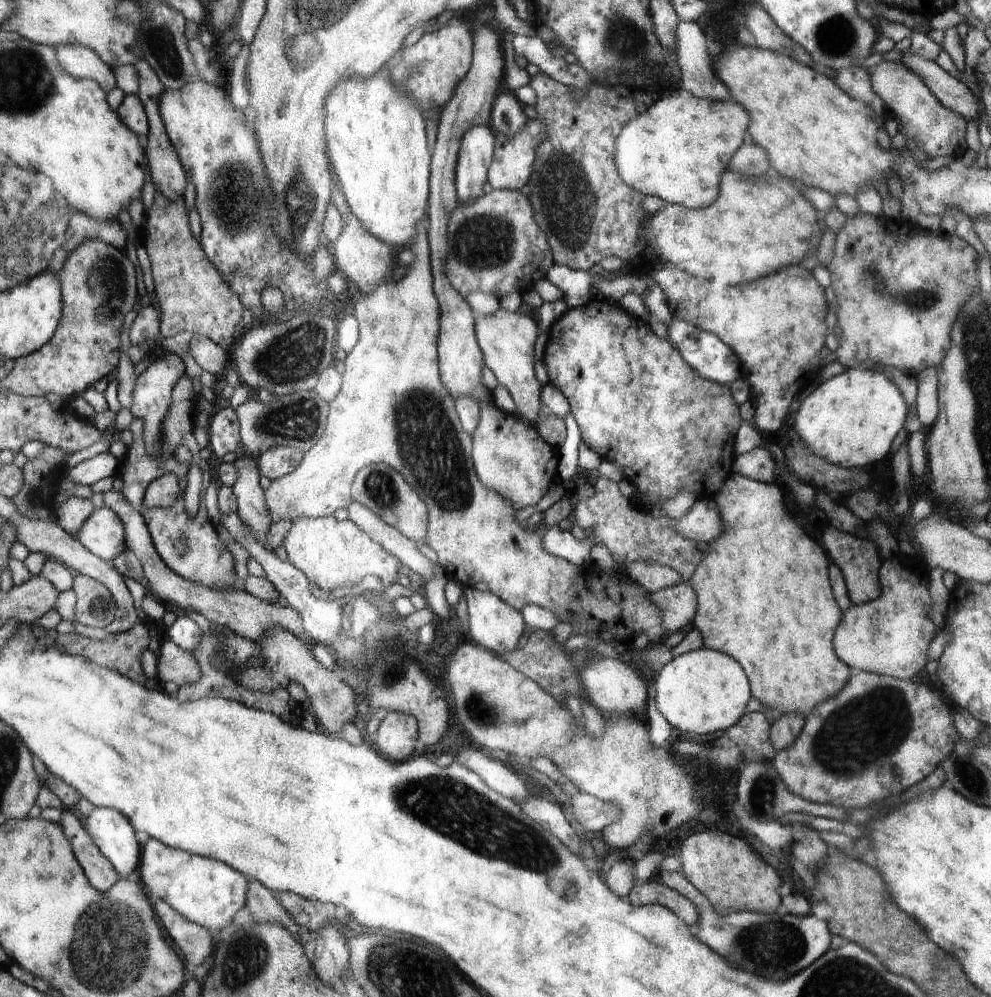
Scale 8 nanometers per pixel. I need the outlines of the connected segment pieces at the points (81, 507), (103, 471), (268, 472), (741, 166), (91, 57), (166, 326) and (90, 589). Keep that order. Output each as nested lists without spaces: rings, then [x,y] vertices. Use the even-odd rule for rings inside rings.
[[[72,496],[68,497],[61,505],[54,508],[56,522],[67,533],[77,538],[78,531],[84,527],[86,519],[93,514],[92,502],[90,499],[80,499]]]
[[[106,452],[74,466],[74,468],[70,469],[68,478],[74,484],[92,486],[94,482],[98,482],[102,478],[119,475],[120,469],[121,465],[118,460],[113,458],[109,452]]]
[[[275,446],[263,452],[257,459],[261,473],[273,481],[292,472],[303,456],[304,453],[297,448]]]
[[[748,136],[742,146],[732,155],[728,168],[746,177],[766,178],[766,172],[771,167],[765,148],[759,147]]]
[[[67,44],[54,47],[57,60],[70,76],[78,79],[97,80],[106,92],[117,88],[117,77],[92,49],[82,45]]]
[[[156,190],[154,204],[146,216],[141,241],[151,262],[154,293],[163,312],[162,336],[176,336],[181,332],[199,334],[230,352],[235,339],[232,334],[244,314],[242,300],[210,262],[202,244],[192,235],[184,196],[170,201]]]
[[[79,573],[73,578],[73,591],[77,596],[75,620],[92,628],[106,628],[116,618],[117,603],[113,593],[101,581]]]

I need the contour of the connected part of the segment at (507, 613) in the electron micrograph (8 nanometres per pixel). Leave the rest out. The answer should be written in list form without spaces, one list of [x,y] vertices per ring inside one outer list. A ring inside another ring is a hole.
[[[463,586],[462,589],[463,596],[467,600],[468,611],[468,633],[466,638],[485,649],[496,652],[496,654],[510,654],[516,649],[520,636],[527,628],[522,613],[491,592],[482,592],[473,586]]]

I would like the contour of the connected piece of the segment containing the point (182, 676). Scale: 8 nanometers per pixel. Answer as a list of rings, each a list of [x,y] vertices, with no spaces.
[[[172,641],[162,644],[157,656],[157,675],[165,682],[191,685],[201,679],[200,663],[192,652]]]

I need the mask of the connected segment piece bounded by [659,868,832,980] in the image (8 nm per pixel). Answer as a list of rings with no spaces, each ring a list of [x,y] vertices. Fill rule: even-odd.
[[[660,868],[661,882],[682,896],[690,899],[699,912],[698,940],[718,952],[722,958],[728,958],[738,968],[746,972],[756,972],[770,980],[784,980],[798,974],[814,960],[818,960],[830,949],[830,932],[825,920],[816,916],[762,916],[762,912],[736,912],[732,916],[718,916],[708,900],[681,872],[668,872]]]

